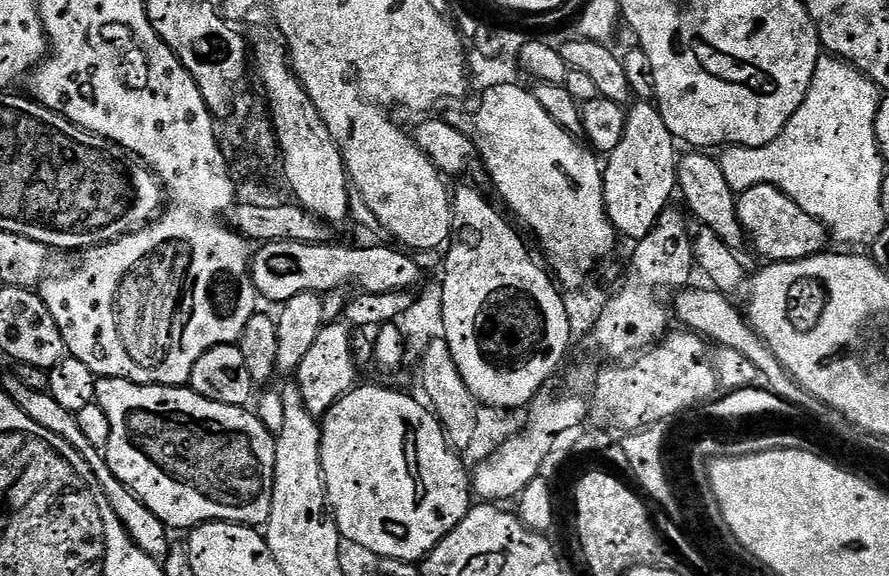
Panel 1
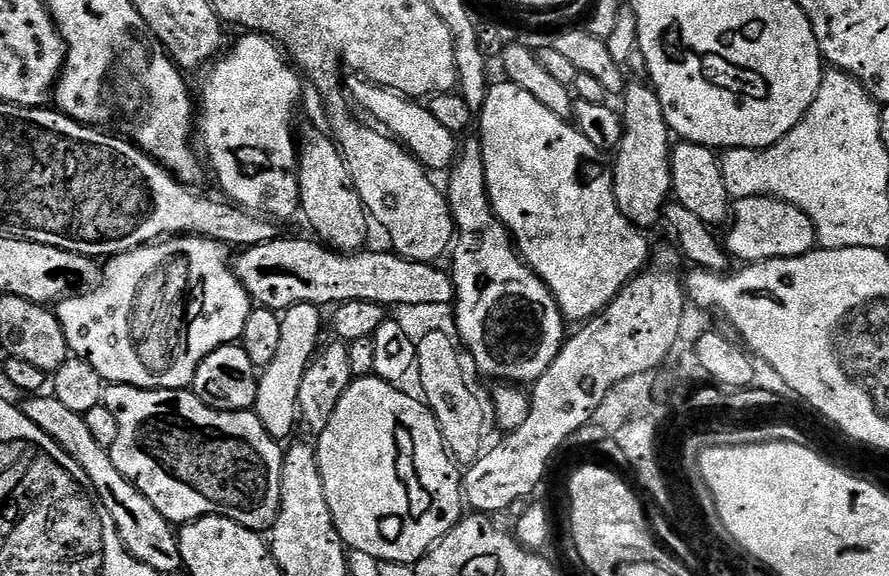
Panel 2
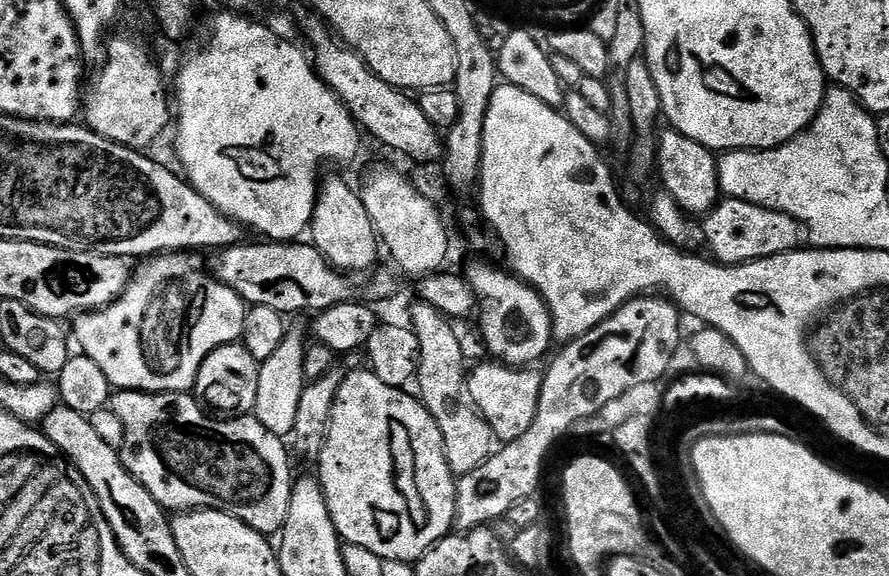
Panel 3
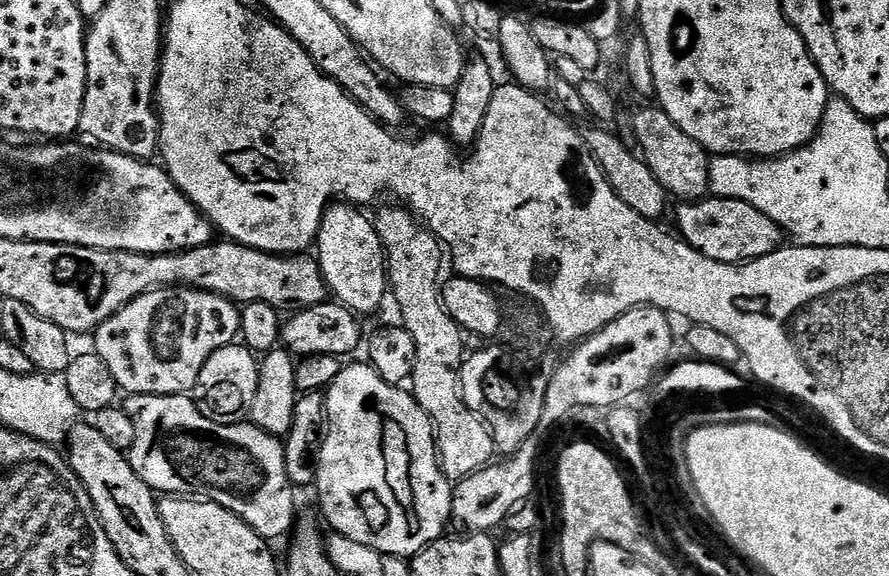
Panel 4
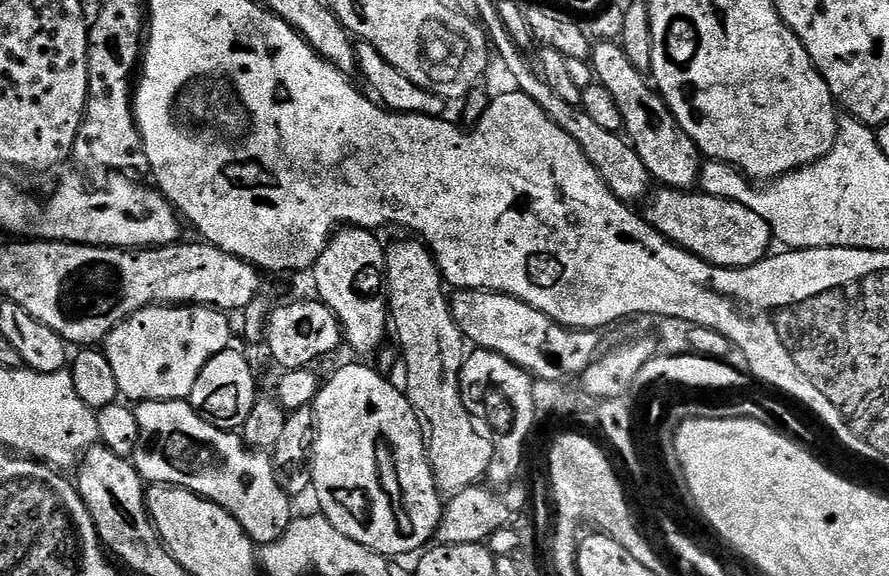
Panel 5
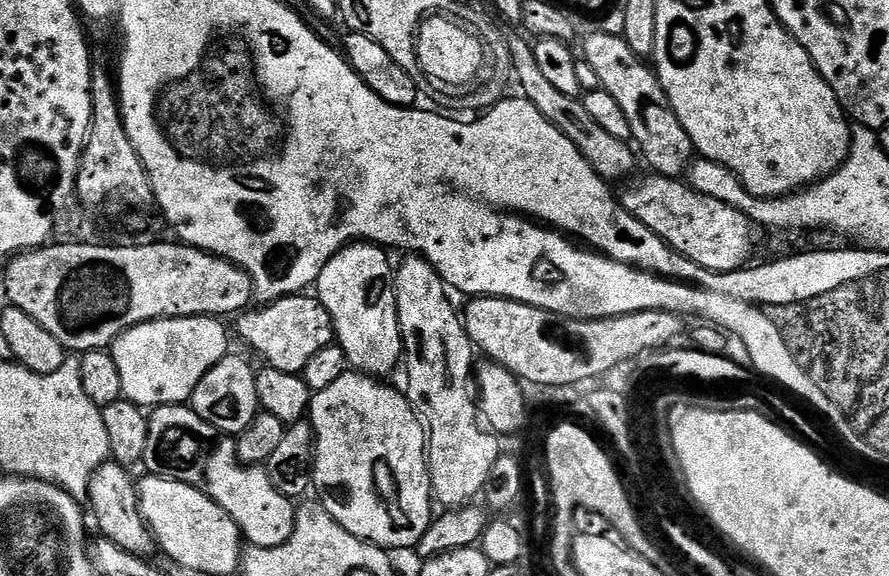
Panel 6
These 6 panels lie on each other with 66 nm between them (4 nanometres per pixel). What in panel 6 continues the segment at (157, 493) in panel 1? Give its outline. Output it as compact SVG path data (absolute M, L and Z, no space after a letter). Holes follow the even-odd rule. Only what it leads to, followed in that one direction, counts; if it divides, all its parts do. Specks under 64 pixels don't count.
M167 404L161 408L151 409L148 416L148 437L144 450L143 467L153 476L165 476L167 480L181 480L192 484L195 488L203 489L208 497L240 527L240 535L251 547L273 548L282 546L286 538L296 525L297 505L291 499L278 490L270 482L267 471L260 466L249 466L241 464L236 458L236 440L232 438L220 438L220 441L212 448L212 439L217 439L216 429L211 428L191 407L182 404Z

